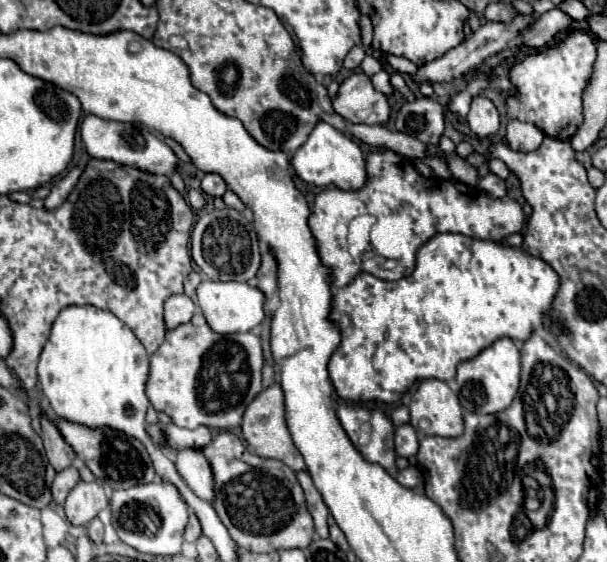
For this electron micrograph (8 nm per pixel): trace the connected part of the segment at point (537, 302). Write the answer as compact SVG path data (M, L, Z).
M441 233L435 235L433 239L429 239L419 251L417 251L417 263L415 269L409 277L403 277L399 281L381 281L377 277L373 277L371 273L359 273L349 285L337 289L333 293L333 303L331 303L331 321L337 325L339 333L341 333L341 343L337 347L337 351L331 355L329 359L329 377L333 381L333 387L337 391L337 395L341 399L353 401L353 403L399 403L403 393L417 381L423 379L441 379L441 381L449 381L455 377L455 369L457 363L475 357L481 349L489 347L493 341L501 339L501 337L511 337L515 341L525 341L529 339L531 331L537 327L549 327L549 317L545 315L551 309L551 301L555 297L559 289L559 277L557 273L541 259L535 259L527 253L523 253L521 249L513 249L513 247L505 247L501 243L495 241L479 241L479 239L471 239L459 233Z

